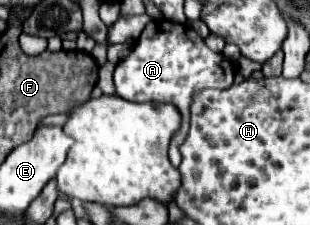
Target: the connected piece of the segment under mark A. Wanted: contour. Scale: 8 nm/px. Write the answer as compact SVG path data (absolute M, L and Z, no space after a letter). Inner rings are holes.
M166 19L151 20L142 31L130 55L116 65L114 87L116 95L126 101L162 101L174 103L178 107L182 115L182 127L172 137L170 143L170 163L178 167L180 165L178 145L184 141L188 133L192 93L206 87L226 89L228 85L234 83L234 73L236 73L234 63L226 59L222 53L214 53L212 49L208 49L206 41L188 25Z

